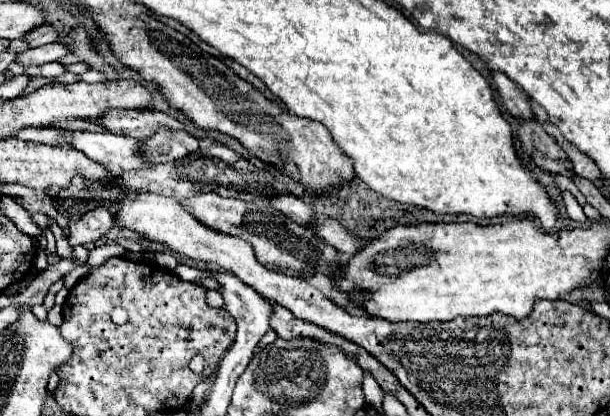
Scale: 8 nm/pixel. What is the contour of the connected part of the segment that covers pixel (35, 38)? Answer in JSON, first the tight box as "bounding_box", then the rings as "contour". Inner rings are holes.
{"bounding_box":[25,24,59,48],"contour":[[[45,24],[43,28],[37,28],[35,32],[27,34],[25,40],[29,42],[31,48],[37,48],[37,46],[45,46],[45,44],[51,44],[51,42],[57,42],[59,40],[59,34],[55,30],[55,26],[51,24]]]}

